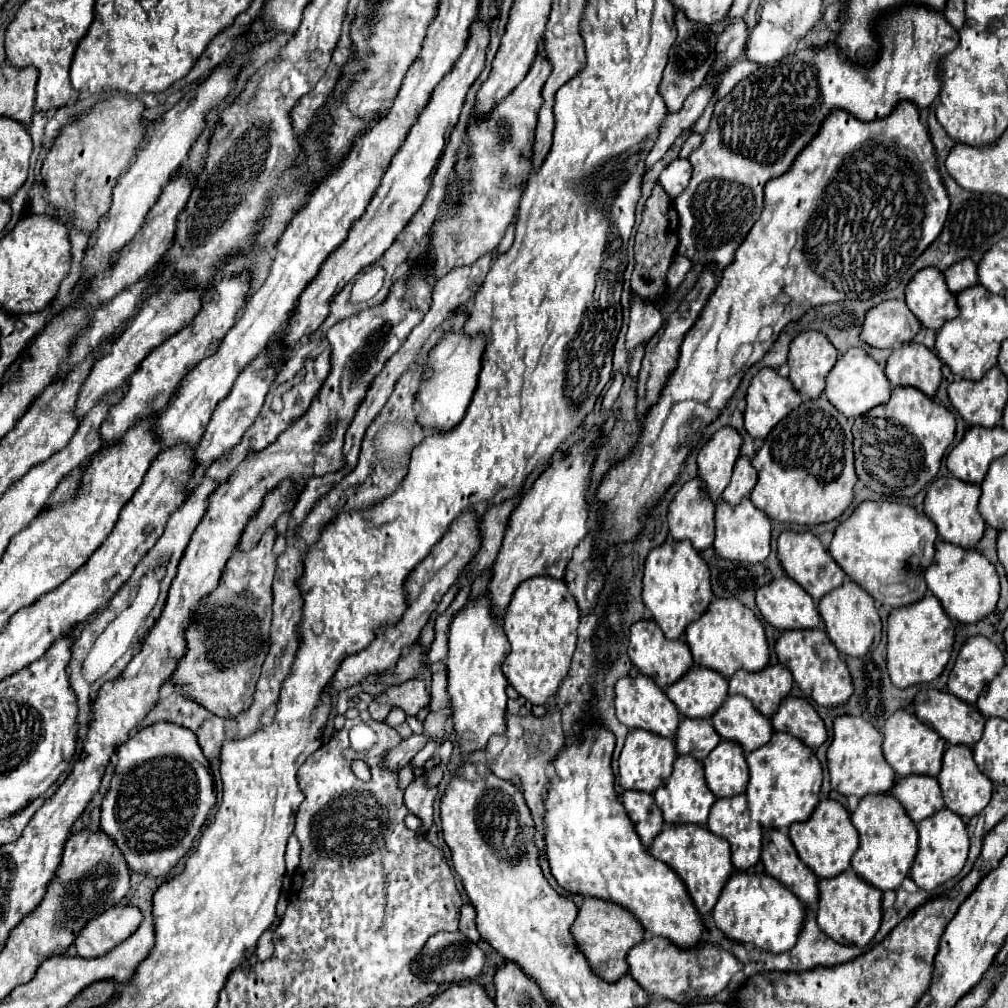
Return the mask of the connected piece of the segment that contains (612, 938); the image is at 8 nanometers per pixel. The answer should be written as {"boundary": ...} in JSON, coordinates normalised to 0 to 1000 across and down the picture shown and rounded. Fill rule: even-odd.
{"boundary":[[[596,891],[578,893],[566,923],[568,929],[572,931],[572,938],[576,938],[576,944],[580,944],[580,950],[584,952],[588,962],[602,974],[612,974],[618,966],[622,966],[624,962],[622,946],[628,938],[632,938],[640,931],[640,923],[636,915],[624,903]]]}

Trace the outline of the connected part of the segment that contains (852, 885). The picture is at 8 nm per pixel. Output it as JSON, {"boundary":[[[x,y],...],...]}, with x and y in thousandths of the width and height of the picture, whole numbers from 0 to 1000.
{"boundary":[[[844,861],[828,871],[818,871],[813,875],[813,907],[811,915],[822,931],[834,937],[860,938],[872,923],[874,917],[874,883],[854,873]]]}

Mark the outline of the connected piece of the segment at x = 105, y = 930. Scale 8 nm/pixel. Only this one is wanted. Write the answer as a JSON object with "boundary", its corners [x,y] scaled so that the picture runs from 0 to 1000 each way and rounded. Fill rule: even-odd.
{"boundary":[[[112,899],[104,907],[92,911],[78,927],[74,940],[80,950],[96,950],[126,933],[140,917],[136,899]]]}

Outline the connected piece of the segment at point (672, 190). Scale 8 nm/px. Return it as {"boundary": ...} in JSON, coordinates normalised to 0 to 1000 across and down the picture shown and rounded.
{"boundary":[[[668,159],[654,175],[654,183],[656,187],[660,188],[660,192],[670,198],[678,188],[680,185],[684,183],[684,177],[686,177],[686,165],[684,165],[684,159]]]}

